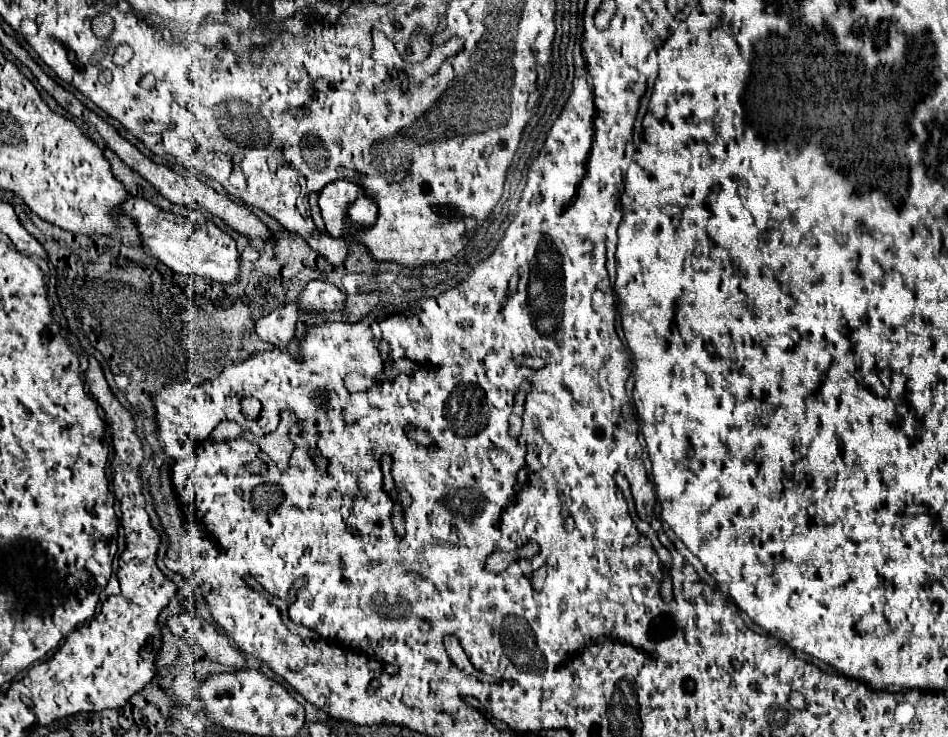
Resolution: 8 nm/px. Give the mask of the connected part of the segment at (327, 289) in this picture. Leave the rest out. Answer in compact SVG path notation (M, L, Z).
M309 281L301 301L307 309L313 309L313 313L345 309L345 293L327 281Z

